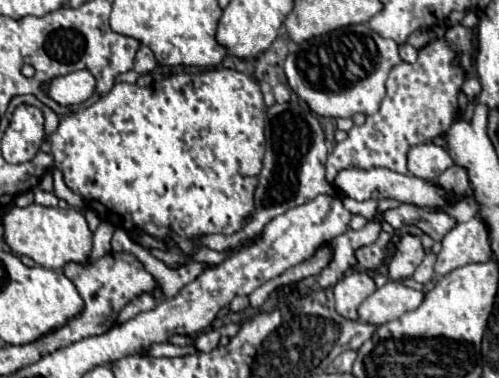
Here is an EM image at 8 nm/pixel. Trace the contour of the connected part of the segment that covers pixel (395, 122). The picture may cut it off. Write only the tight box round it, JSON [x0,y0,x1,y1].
[327,25,473,183]

